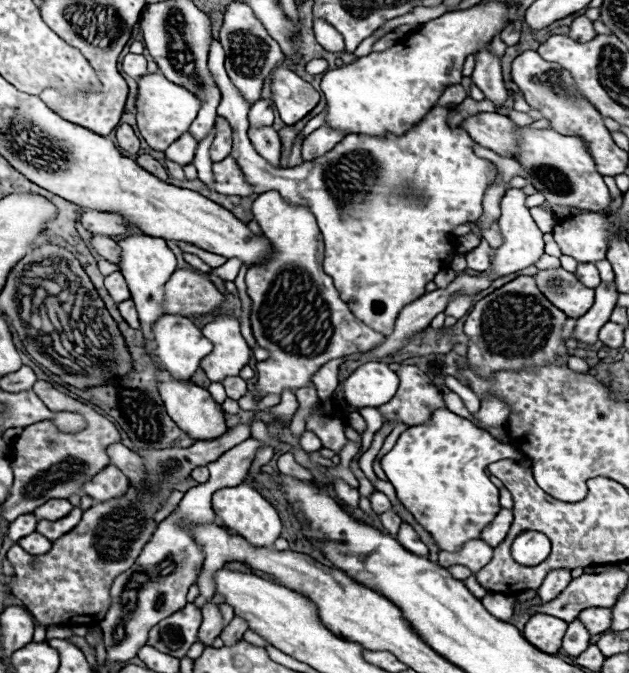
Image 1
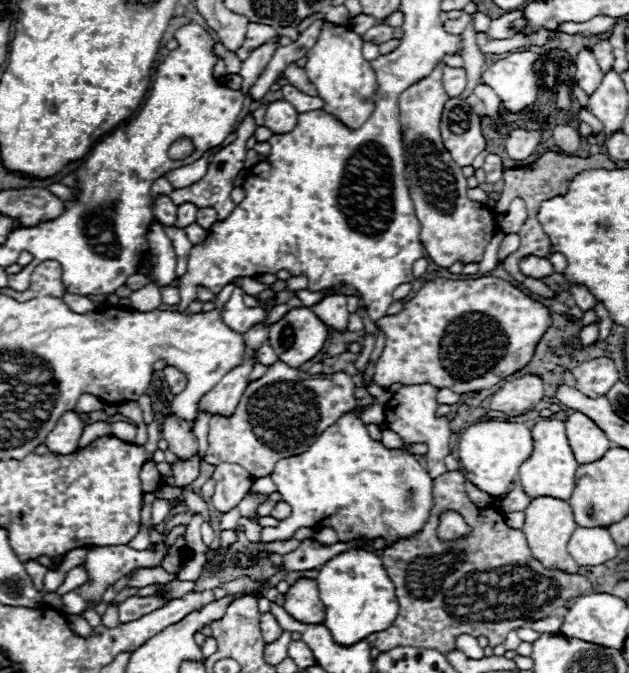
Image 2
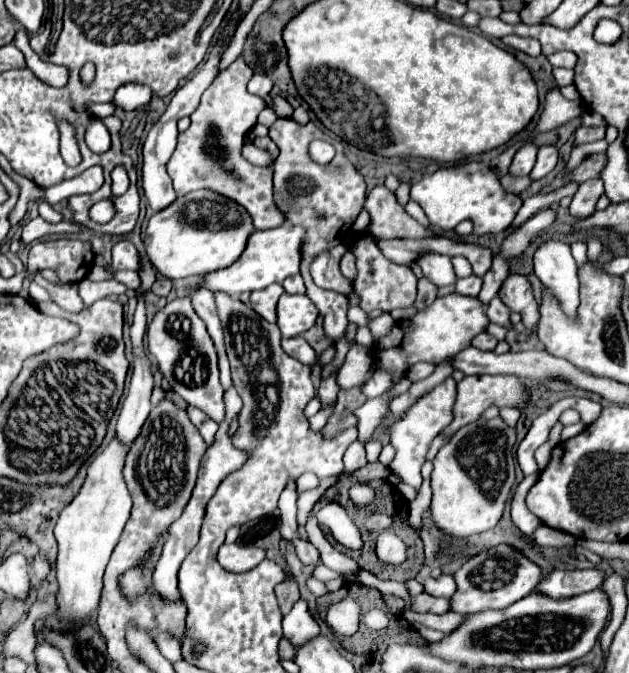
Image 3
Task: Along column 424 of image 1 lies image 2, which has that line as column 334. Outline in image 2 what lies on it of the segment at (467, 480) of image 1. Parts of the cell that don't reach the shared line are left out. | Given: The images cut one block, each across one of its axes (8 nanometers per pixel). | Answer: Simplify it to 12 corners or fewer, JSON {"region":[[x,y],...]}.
{"region":[[356,410],[270,476],[292,514],[262,542],[330,527],[416,536],[434,506],[412,454]]}

